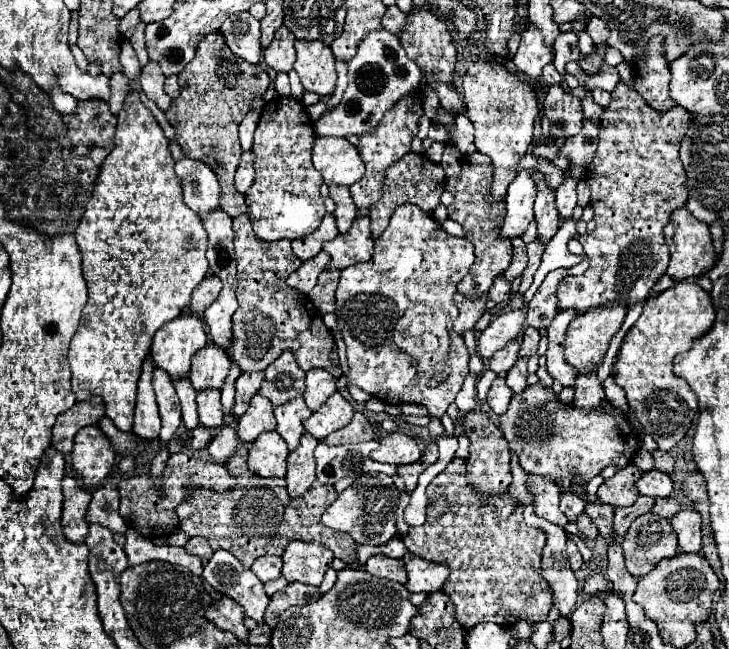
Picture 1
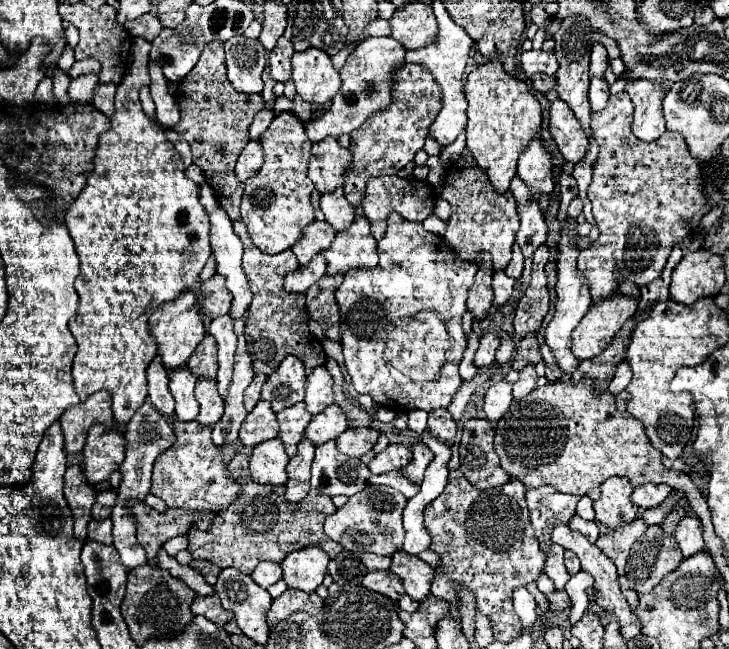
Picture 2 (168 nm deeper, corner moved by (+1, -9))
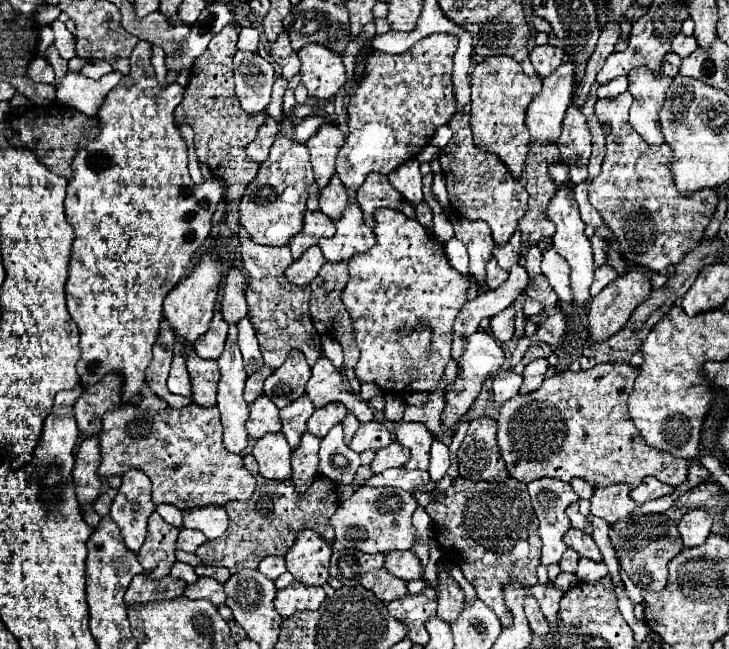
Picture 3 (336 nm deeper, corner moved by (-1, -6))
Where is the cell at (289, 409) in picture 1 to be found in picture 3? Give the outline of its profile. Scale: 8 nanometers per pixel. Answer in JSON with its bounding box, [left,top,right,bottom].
[280,395,314,449]

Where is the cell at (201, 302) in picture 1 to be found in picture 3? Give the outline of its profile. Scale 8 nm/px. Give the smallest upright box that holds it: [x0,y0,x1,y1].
[222,267,248,323]

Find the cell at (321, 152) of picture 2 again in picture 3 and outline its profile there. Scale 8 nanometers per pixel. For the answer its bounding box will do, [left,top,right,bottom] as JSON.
[306,123,344,187]

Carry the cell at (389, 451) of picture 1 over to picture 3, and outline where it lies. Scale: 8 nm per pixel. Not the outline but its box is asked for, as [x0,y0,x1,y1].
[370,443,410,473]

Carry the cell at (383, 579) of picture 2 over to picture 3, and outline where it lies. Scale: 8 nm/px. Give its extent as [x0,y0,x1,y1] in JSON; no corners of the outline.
[360,569,408,603]

